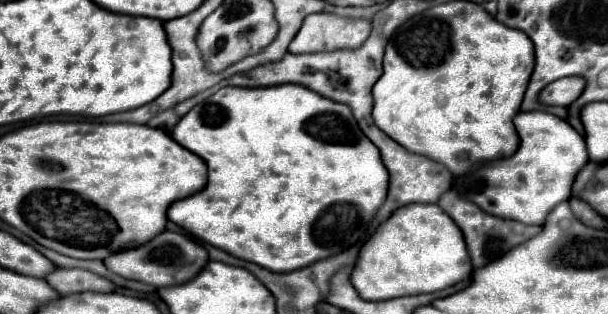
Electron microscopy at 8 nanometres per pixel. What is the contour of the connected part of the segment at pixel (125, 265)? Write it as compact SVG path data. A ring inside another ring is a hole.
M163 231L159 237L155 237L155 241L149 241L147 245L141 245L135 249L127 249L117 255L111 255L105 261L105 265L113 273L117 273L125 279L135 279L135 281L153 285L155 289L183 285L183 283L191 281L193 277L197 277L207 263L209 263L207 249L203 245L199 245L197 241L193 241L189 235L175 233L175 231Z

